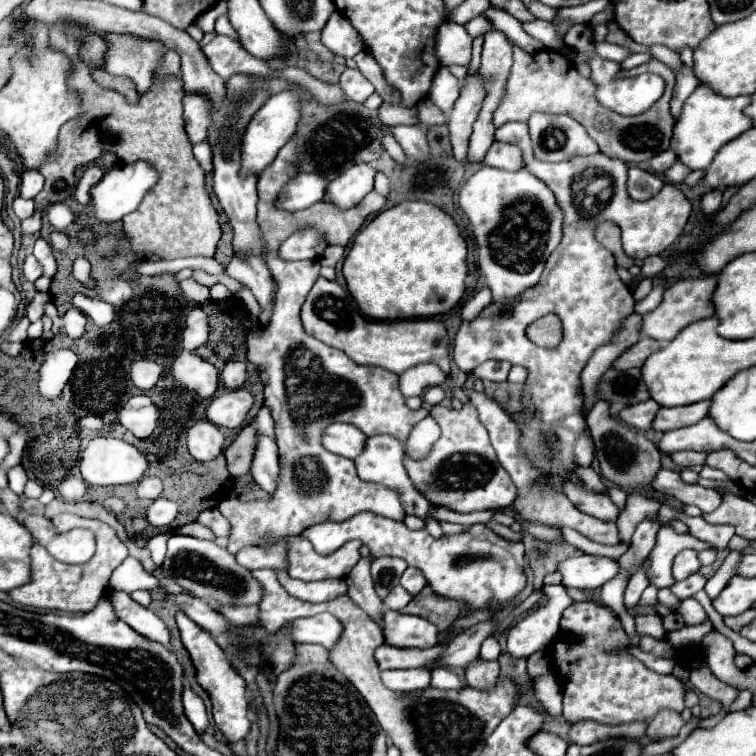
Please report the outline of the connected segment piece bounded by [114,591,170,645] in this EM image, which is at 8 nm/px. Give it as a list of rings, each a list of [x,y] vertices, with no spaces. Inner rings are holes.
[[[114,591],[114,609],[118,619],[122,619],[126,625],[130,625],[136,633],[142,633],[144,637],[158,641],[162,645],[170,643],[170,633],[160,617],[156,617],[148,607],[138,605],[128,593]]]

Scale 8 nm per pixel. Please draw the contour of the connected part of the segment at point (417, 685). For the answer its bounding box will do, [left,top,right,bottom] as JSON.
[382,669,430,693]

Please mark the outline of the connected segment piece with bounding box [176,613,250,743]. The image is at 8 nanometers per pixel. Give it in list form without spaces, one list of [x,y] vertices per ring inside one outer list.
[[[184,613],[176,615],[176,623],[180,629],[180,639],[186,651],[190,653],[190,659],[196,669],[196,681],[202,685],[202,689],[210,695],[212,701],[212,715],[216,727],[222,731],[222,735],[228,739],[228,743],[236,743],[246,737],[250,731],[250,721],[246,717],[248,713],[248,701],[246,701],[246,683],[244,679],[234,671],[228,657],[224,655],[222,647],[206,633],[202,627],[198,627],[192,619],[188,619]]]

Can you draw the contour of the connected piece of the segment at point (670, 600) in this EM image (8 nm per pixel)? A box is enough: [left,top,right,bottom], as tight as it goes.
[657,590,680,612]

